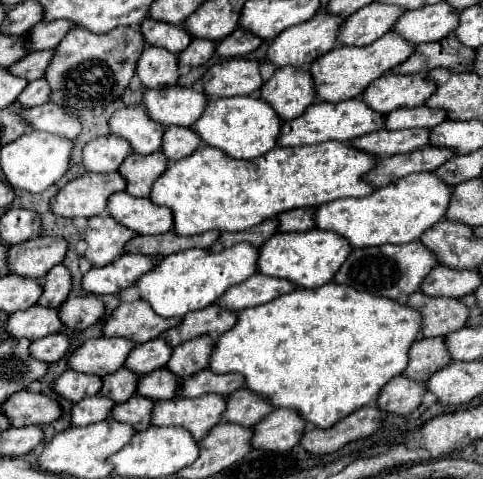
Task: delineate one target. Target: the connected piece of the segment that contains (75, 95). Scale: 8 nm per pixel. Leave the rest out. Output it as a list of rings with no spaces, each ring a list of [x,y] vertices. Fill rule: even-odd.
[[[73,27],[57,45],[55,57],[47,67],[45,79],[53,91],[51,103],[57,103],[71,113],[81,113],[85,109],[93,109],[95,113],[103,111],[127,89],[145,45],[141,31],[131,27],[117,27],[103,35],[91,33],[85,27]]]

